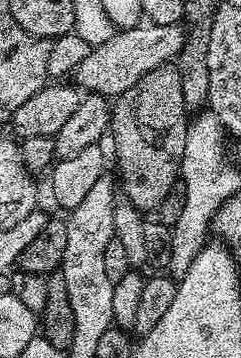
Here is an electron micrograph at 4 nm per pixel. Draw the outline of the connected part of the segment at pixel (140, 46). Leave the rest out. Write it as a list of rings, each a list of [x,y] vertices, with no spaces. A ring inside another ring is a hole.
[[[139,23],[131,29],[114,32],[104,43],[93,46],[80,67],[72,74],[72,81],[79,90],[98,93],[107,99],[116,99],[128,87],[133,87],[156,67],[171,64],[186,42],[186,31],[181,24],[152,25]]]

